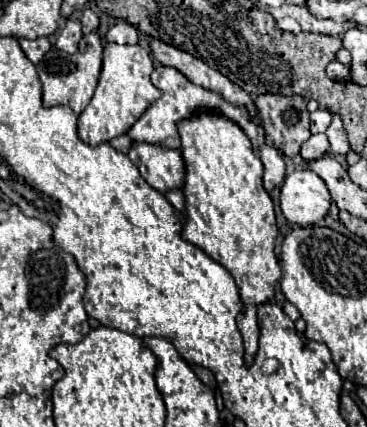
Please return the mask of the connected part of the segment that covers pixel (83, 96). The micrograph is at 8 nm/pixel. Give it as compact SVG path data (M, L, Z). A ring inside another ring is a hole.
M90 32L82 38L78 52L76 54L64 54L58 48L48 50L48 54L44 54L44 58L38 62L38 76L42 80L42 90L44 90L44 106L52 108L52 106L70 106L76 114L80 114L96 88L98 76L100 76L100 68L102 68L102 42L98 32Z

